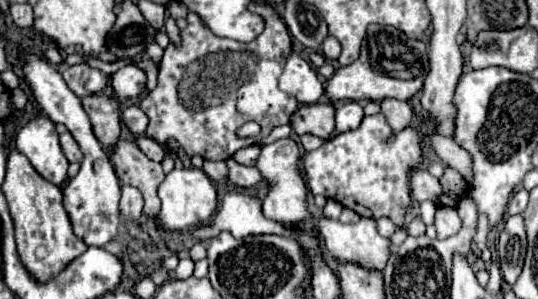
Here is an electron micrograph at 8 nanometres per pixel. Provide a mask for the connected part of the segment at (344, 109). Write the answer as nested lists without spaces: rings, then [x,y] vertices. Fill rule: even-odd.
[[[345,101],[345,103],[341,103],[337,107],[337,113],[335,113],[335,129],[339,133],[357,129],[363,117],[365,117],[363,107],[357,101]]]

